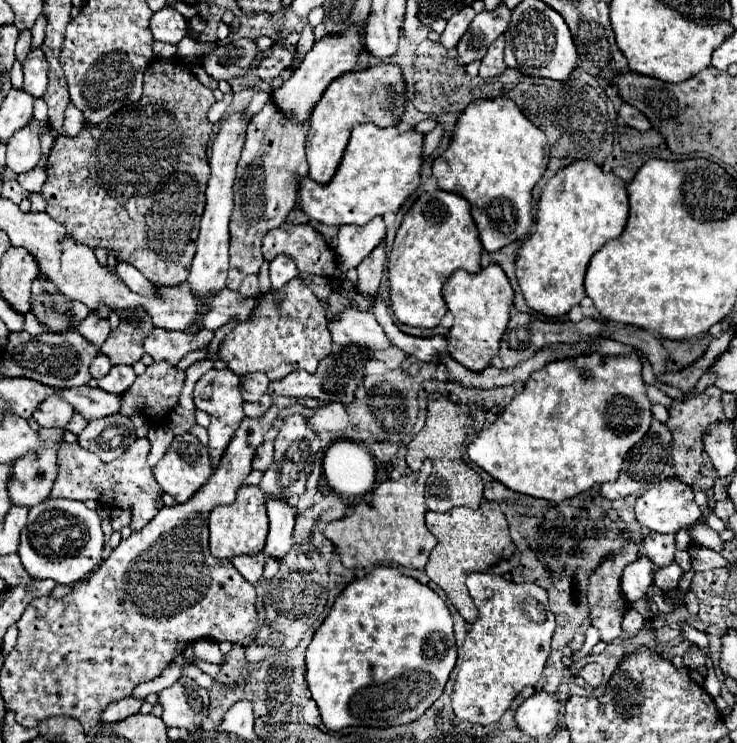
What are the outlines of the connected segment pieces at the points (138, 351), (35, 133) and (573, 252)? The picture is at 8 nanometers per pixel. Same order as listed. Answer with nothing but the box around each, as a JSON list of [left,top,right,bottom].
[[99,309,153,365],[7,119,47,173],[515,161,629,317]]

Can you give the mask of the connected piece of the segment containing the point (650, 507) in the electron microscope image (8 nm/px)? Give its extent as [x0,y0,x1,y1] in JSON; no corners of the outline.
[635,477,701,533]

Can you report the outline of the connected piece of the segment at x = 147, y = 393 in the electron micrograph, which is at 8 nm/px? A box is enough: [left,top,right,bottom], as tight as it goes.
[121,361,185,423]

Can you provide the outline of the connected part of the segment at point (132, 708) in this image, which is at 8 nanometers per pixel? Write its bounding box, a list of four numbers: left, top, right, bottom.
[101,697,143,721]

